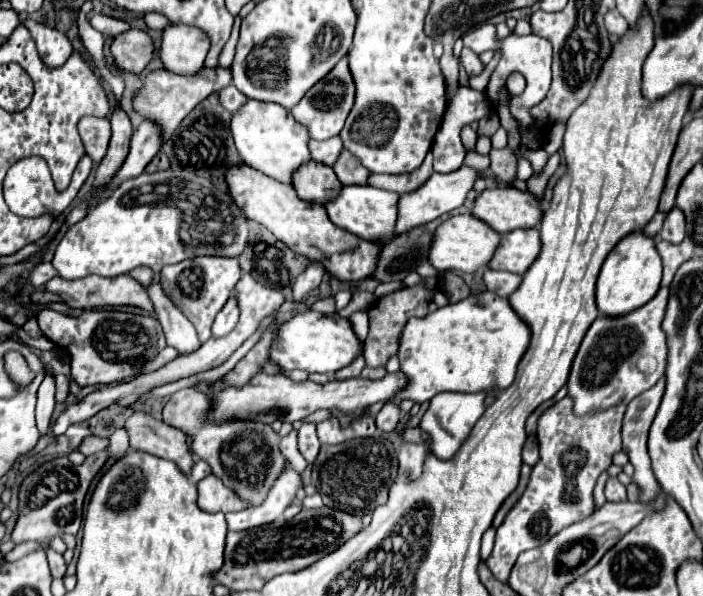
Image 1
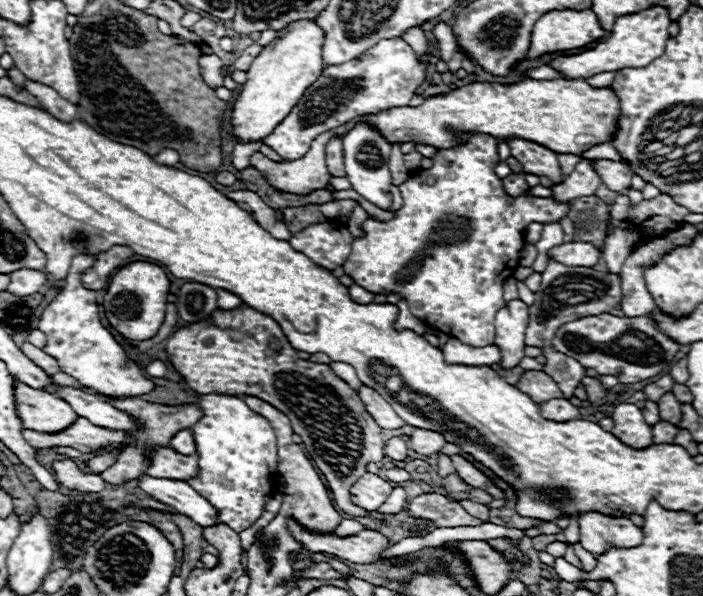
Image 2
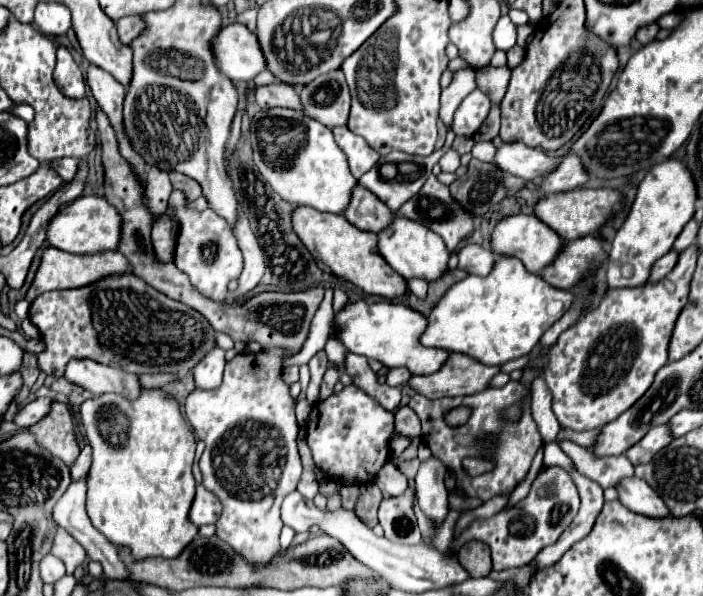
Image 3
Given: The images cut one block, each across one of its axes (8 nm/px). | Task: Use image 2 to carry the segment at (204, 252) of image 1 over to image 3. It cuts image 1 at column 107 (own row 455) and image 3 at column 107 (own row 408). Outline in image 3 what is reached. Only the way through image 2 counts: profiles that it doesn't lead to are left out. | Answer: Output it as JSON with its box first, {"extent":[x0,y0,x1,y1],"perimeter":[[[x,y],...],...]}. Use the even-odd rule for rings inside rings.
{"extent":[48,196,122,254],"perimeter":[[[80,196],[68,206],[62,206],[48,226],[48,242],[70,254],[98,254],[106,250],[118,250],[122,218],[104,196]]]}

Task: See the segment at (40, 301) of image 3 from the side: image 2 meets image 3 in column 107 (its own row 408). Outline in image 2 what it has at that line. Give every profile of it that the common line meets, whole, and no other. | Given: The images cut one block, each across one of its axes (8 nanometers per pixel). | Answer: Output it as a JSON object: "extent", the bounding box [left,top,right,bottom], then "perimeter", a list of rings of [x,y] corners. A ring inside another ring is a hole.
{"extent":[166,304,384,516],"perimeter":[[[240,304],[234,310],[214,310],[206,320],[188,324],[174,332],[166,342],[166,356],[174,370],[186,380],[186,384],[198,392],[222,392],[222,394],[250,394],[270,402],[274,408],[282,410],[292,426],[294,432],[302,438],[310,460],[318,466],[318,470],[326,476],[328,490],[332,492],[332,500],[338,510],[352,514],[352,516],[366,516],[366,510],[358,510],[350,502],[350,486],[366,474],[366,462],[380,462],[384,458],[384,440],[382,428],[374,422],[374,418],[366,412],[360,396],[342,380],[338,378],[328,364],[316,364],[308,360],[300,360],[296,350],[286,340],[278,322],[252,310],[246,304]]]}

